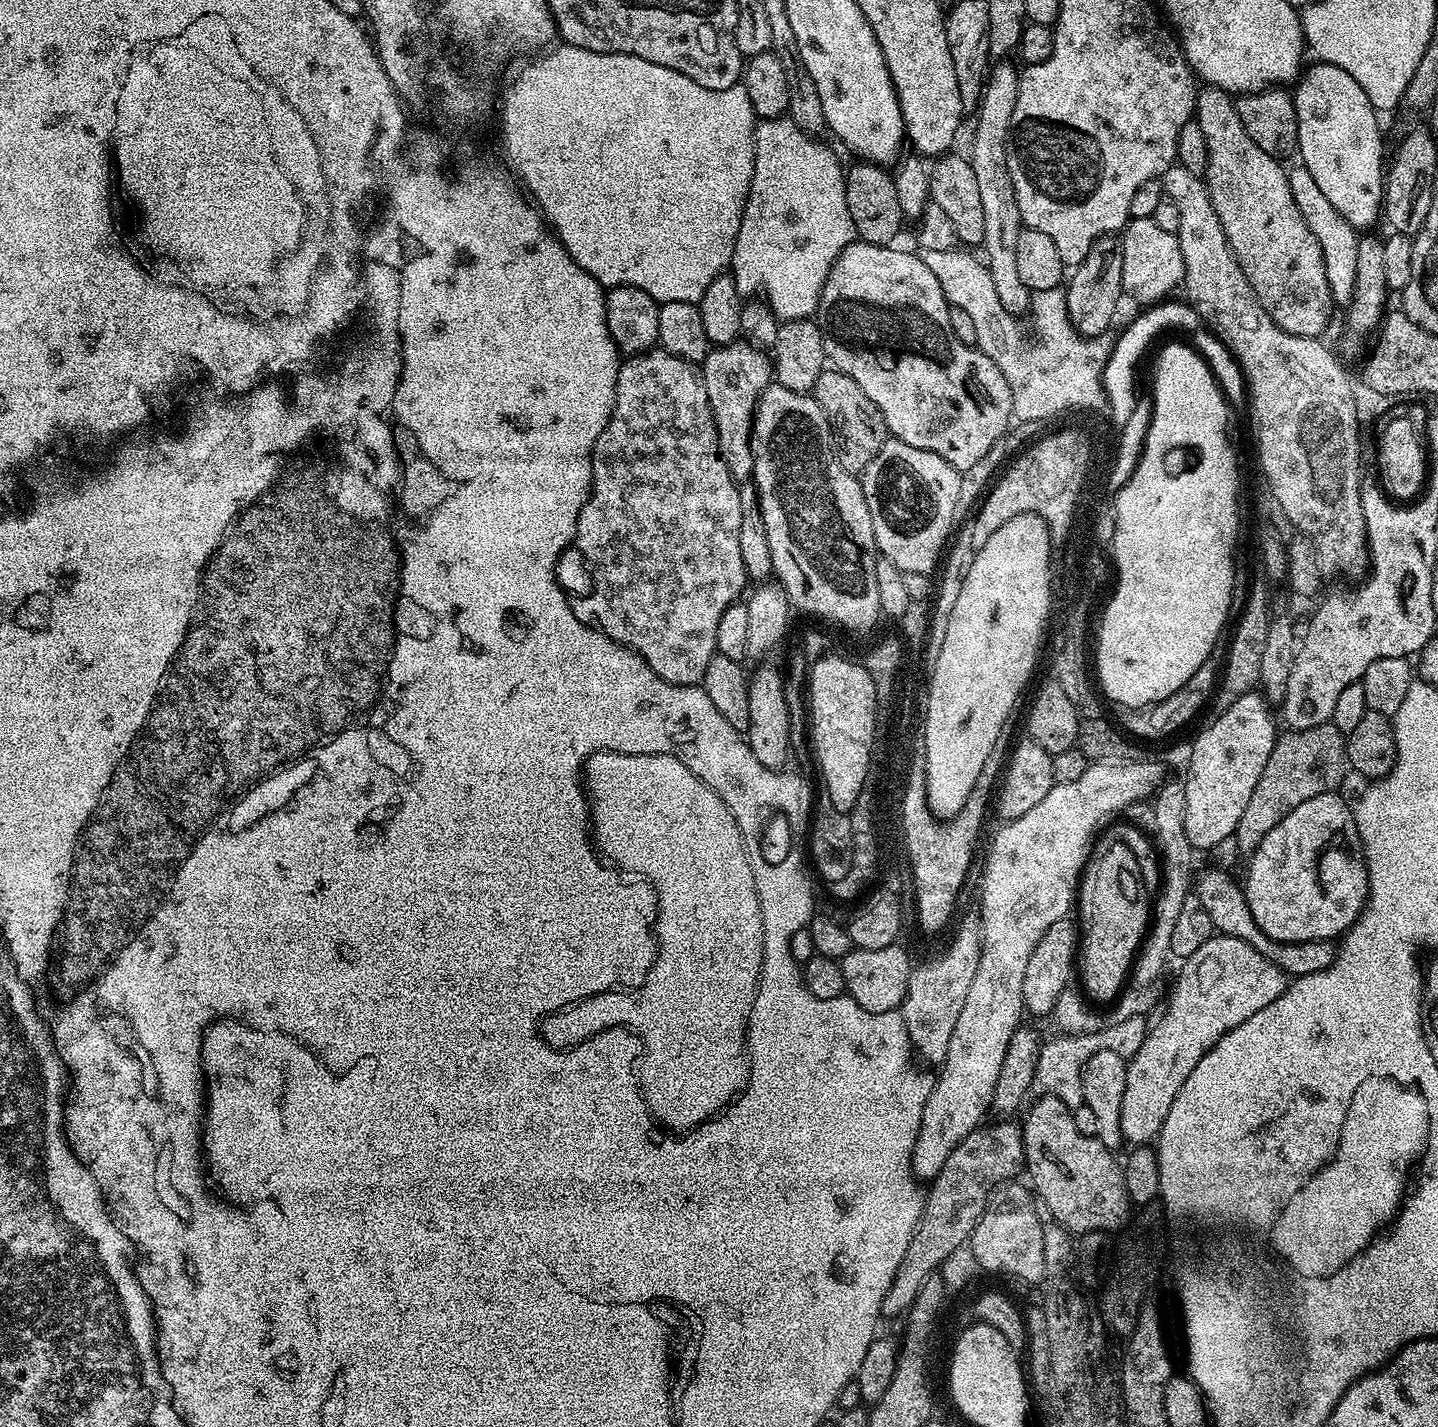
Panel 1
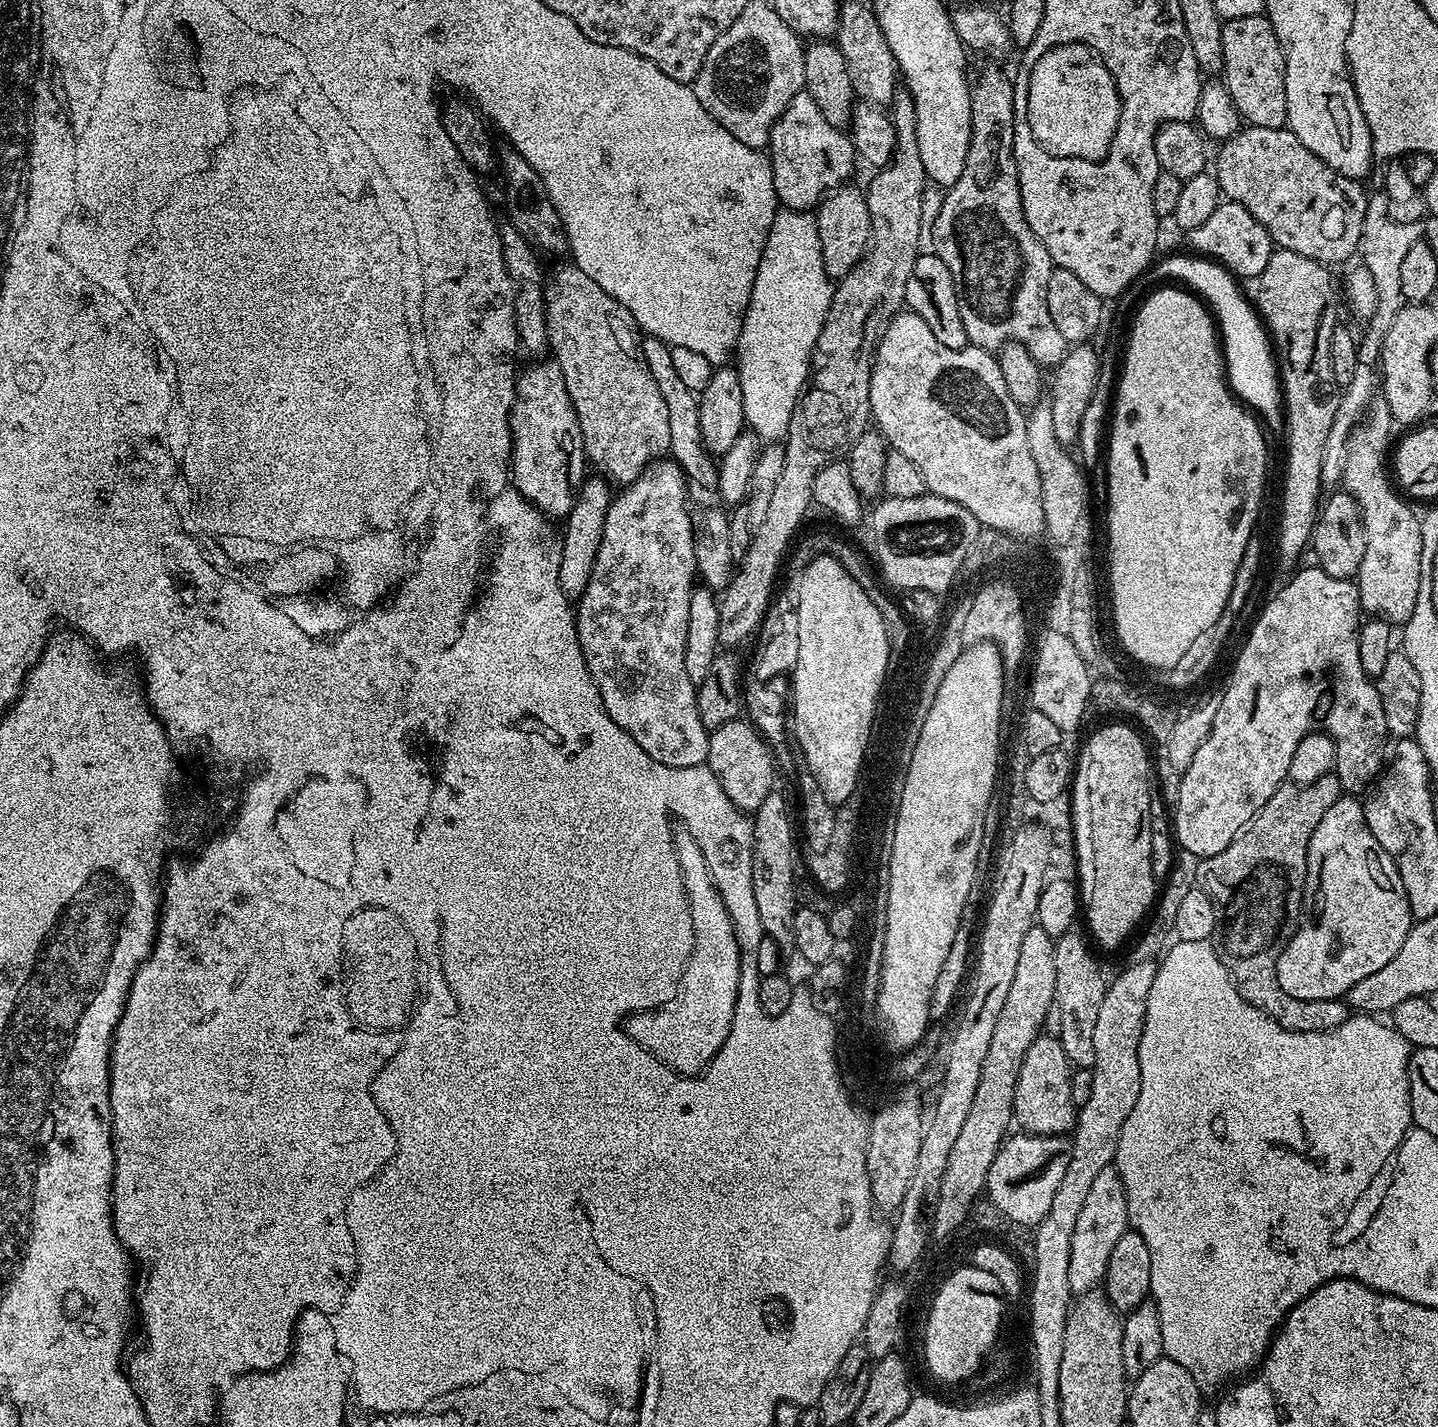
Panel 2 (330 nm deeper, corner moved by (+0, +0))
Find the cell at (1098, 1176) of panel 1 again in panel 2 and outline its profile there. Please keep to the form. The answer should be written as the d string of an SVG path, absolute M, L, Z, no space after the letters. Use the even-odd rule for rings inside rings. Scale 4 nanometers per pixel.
M1041 1034L1024 1052L1024 1061L1014 1086L1012 1115L1021 1131L1027 1135L1067 1135L1076 1122L1077 1107L1070 1098L1070 1078L1074 1071L1068 1063L1066 1050L1062 1050L1059 1039Z

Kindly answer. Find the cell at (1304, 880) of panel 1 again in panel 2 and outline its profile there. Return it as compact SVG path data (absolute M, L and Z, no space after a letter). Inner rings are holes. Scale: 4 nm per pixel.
M1341 794L1338 802L1322 814L1308 847L1308 880L1320 887L1320 897L1312 904L1312 921L1297 927L1288 943L1280 950L1276 981L1290 998L1299 1000L1340 1000L1347 997L1348 991L1362 978L1378 974L1406 942L1412 929L1414 917L1402 878L1396 869L1396 861L1386 854L1386 850L1374 838L1366 822L1363 803L1355 795Z

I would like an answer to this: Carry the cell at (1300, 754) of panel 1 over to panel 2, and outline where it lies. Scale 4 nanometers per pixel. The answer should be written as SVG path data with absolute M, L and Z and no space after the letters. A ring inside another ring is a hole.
M1339 775L1323 776L1313 784L1293 784L1285 782L1280 789L1262 806L1262 810L1240 833L1222 850L1222 854L1205 856L1197 866L1199 887L1208 893L1210 902L1214 902L1216 934L1214 945L1222 966L1226 968L1236 984L1242 998L1252 1003L1258 1010L1272 1016L1282 1027L1290 1031L1324 1031L1337 1028L1346 1022L1350 1015L1347 1003L1340 1000L1299 1000L1290 998L1276 981L1276 967L1280 950L1288 943L1292 933L1298 927L1296 919L1300 916L1300 907L1304 904L1304 884L1308 880L1308 847L1322 814L1338 802L1342 794L1342 781Z

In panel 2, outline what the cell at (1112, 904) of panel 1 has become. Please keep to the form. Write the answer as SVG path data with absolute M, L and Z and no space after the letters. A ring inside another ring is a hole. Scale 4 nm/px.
M1118 722L1105 723L1108 724L1105 728L1098 729L1081 746L1080 757L1077 755L1074 760L1070 785L1072 840L1076 844L1076 868L1080 871L1078 891L1082 916L1088 919L1091 939L1096 939L1104 948L1118 947L1139 926L1140 919L1142 924L1158 896L1158 881L1152 873L1150 850L1150 794L1154 791L1154 784L1151 780L1152 764L1148 761L1149 745L1135 727L1132 729L1114 723Z

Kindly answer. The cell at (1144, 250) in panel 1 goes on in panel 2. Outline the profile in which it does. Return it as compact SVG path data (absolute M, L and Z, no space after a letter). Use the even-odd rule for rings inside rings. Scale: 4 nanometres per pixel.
M1221 202L1218 210L1214 210L1214 214L1210 214L1202 226L1194 226L1194 230L1186 233L1186 239L1192 247L1189 249L1195 255L1208 257L1209 260L1224 265L1236 278L1254 278L1262 274L1274 251L1272 236L1266 226L1262 226L1262 222L1258 222L1258 218L1254 218L1246 206L1231 202Z

